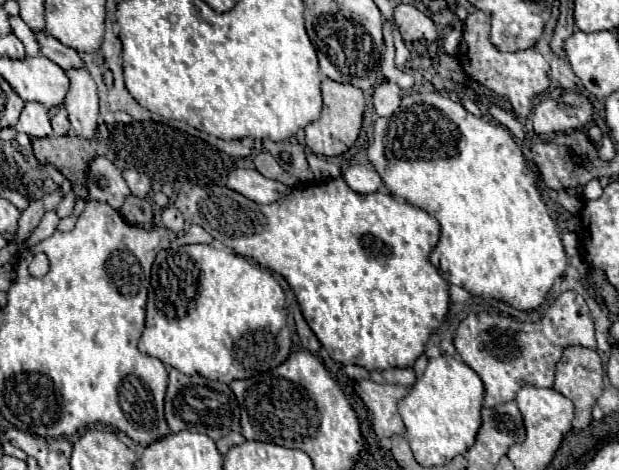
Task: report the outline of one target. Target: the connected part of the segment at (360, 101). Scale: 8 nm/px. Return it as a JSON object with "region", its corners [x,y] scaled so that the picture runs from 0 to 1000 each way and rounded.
{"region":[[[522,168],[519,194],[522,194],[522,219],[525,219],[522,240],[512,257],[493,270],[493,304],[509,330],[544,334],[544,330],[554,330],[567,309],[574,309],[580,291],[586,236],[590,236],[590,206],[577,185],[567,185],[564,177],[541,177],[535,168]]]}

